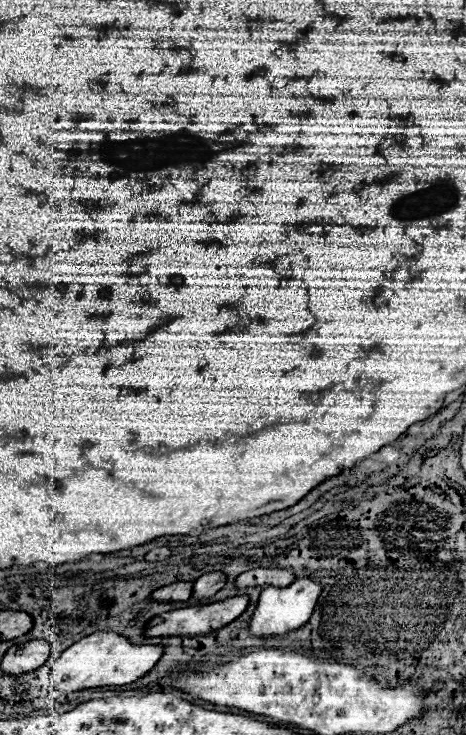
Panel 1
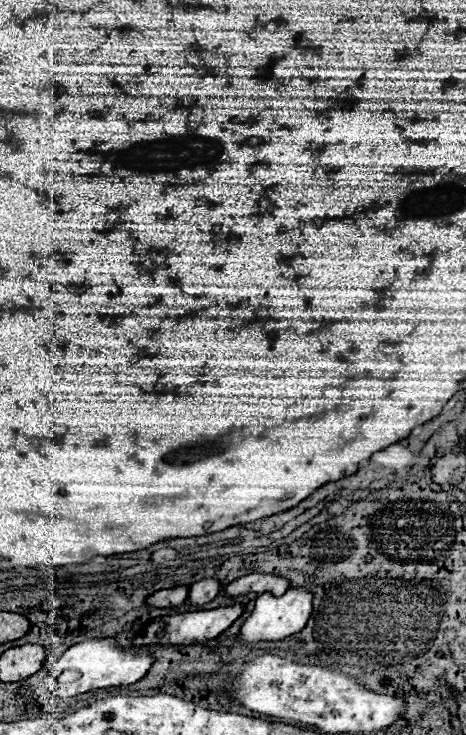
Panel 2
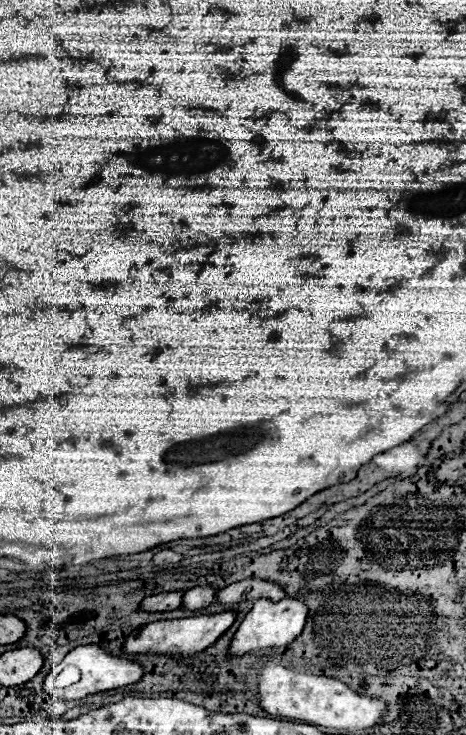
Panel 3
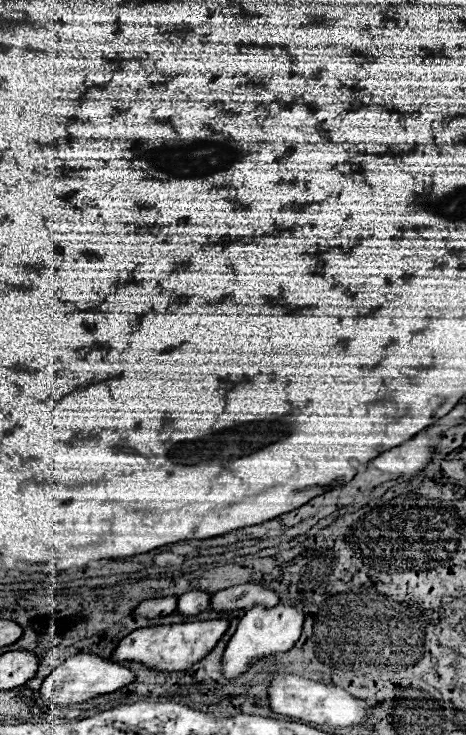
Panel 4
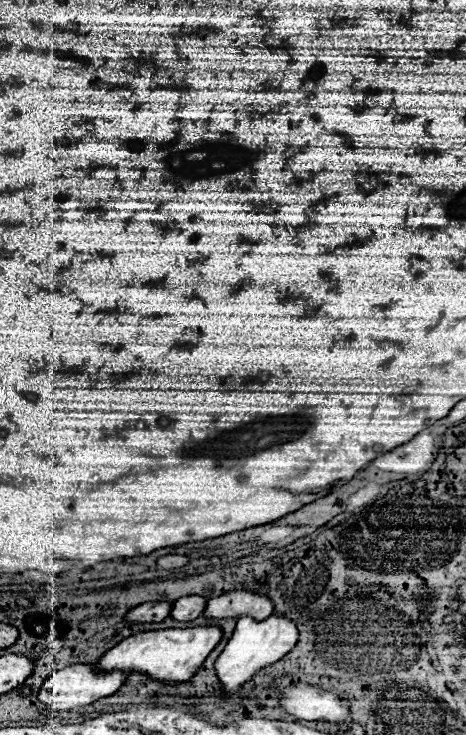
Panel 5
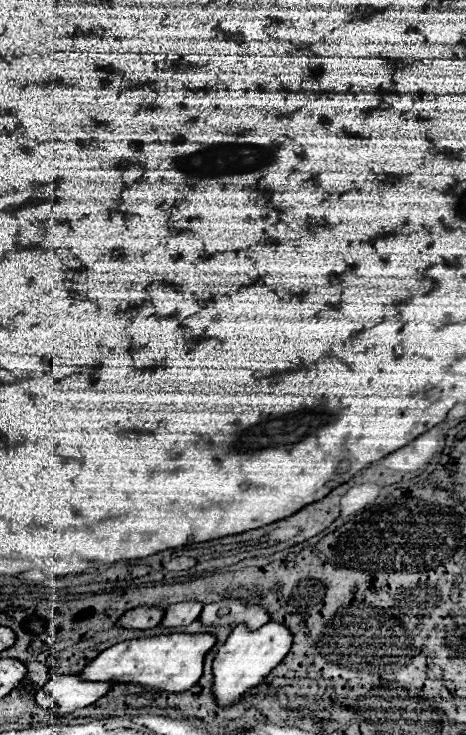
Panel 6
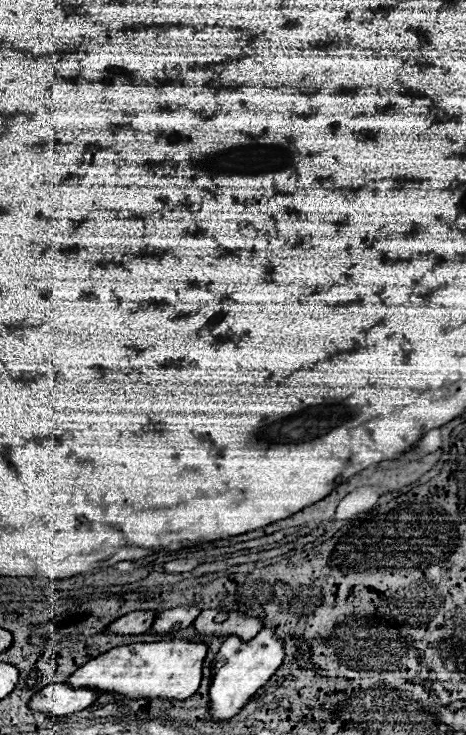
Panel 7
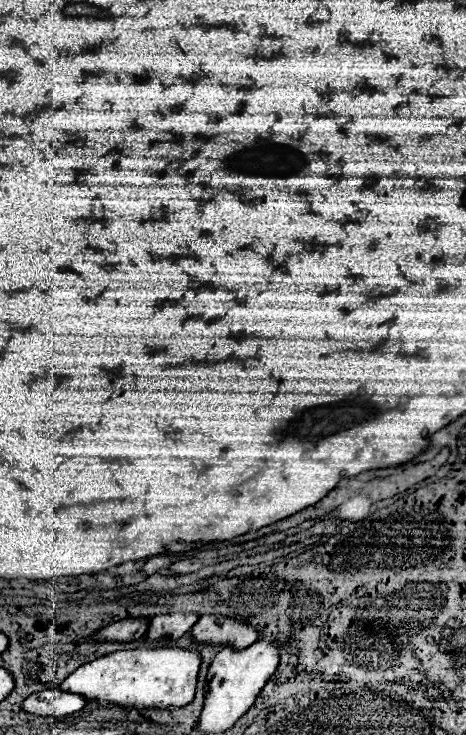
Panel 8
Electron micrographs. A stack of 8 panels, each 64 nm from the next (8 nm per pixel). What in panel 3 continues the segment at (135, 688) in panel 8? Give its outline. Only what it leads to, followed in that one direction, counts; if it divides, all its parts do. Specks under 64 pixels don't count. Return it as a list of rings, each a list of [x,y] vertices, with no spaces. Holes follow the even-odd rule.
[[[220,612],[220,614],[202,614],[202,616],[188,616],[176,620],[158,620],[142,626],[134,634],[128,636],[124,644],[124,652],[128,654],[174,654],[174,656],[188,656],[202,652],[210,644],[214,644],[236,620],[236,612]]]

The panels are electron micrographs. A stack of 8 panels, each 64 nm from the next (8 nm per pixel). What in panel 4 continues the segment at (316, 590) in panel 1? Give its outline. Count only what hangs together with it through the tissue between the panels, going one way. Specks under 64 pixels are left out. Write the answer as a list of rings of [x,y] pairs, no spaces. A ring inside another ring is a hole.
[[[278,604],[272,608],[266,606],[254,606],[244,614],[244,618],[238,624],[236,634],[230,638],[226,650],[224,650],[224,676],[226,678],[238,678],[242,672],[248,670],[248,666],[264,658],[268,654],[276,652],[286,652],[292,648],[292,644],[300,638],[304,624],[304,614],[300,614],[300,608],[288,606],[288,604]]]

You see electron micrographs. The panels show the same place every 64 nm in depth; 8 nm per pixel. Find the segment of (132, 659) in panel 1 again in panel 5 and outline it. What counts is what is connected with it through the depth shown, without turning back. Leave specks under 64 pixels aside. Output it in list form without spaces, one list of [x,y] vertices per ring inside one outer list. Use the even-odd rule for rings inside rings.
[[[68,664],[62,670],[50,674],[50,678],[40,688],[40,702],[48,704],[54,710],[74,710],[78,706],[86,706],[98,698],[114,694],[124,682],[128,680],[126,672],[112,670],[112,672],[96,672],[96,664]]]

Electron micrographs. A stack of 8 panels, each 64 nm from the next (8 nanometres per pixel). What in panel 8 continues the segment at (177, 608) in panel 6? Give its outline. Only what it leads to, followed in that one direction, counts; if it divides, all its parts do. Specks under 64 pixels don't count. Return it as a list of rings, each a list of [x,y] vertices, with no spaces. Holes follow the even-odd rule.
[[[174,612],[174,614],[164,614],[164,616],[154,616],[150,620],[150,628],[146,636],[150,640],[180,638],[196,624],[196,620],[198,620],[196,612]]]

